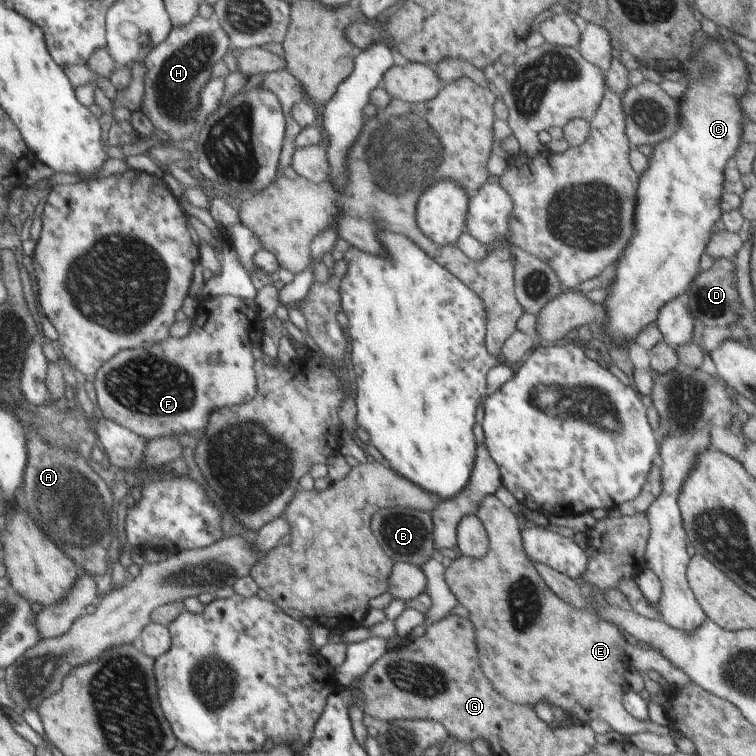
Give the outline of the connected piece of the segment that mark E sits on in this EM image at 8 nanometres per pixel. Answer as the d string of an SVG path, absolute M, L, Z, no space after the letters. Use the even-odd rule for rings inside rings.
M489 493L478 502L475 513L485 529L486 537L488 538L488 549L480 559L463 556L451 559L449 566L444 568L443 578L447 588L457 599L457 602L469 612L469 620L471 621L471 624L474 625L474 636L477 637L478 661L486 680L494 686L494 689L502 697L509 700L509 702L533 707L536 702L539 702L539 700L547 700L548 705L551 706L552 710L557 708L561 709L577 723L590 723L591 720L595 720L596 718L604 720L610 725L613 731L619 734L619 736L623 734L628 736L630 734L647 732L669 735L667 734L667 728L661 726L656 727L652 726L651 723L640 722L640 720L632 717L626 709L621 708L621 692L627 690L627 684L625 684L623 672L625 672L625 666L629 666L629 664L627 664L629 660L623 656L623 642L625 642L625 640L623 640L623 636L621 636L621 631L618 628L615 628L610 622L603 621L594 612L593 606L591 609L575 609L573 605L561 600L561 598L555 596L554 592L550 591L550 587L540 579L534 565L531 564L526 557L522 548L522 528L520 526L520 517L512 508L505 507L505 505L503 505L493 493Z

